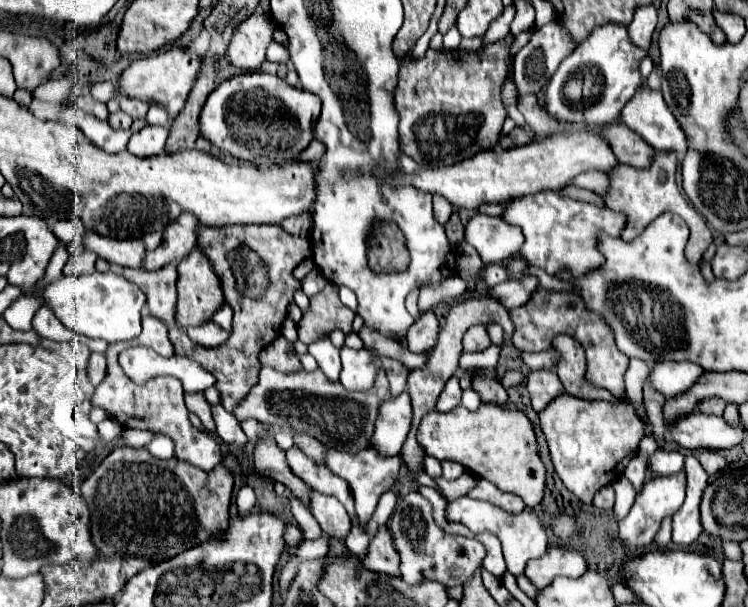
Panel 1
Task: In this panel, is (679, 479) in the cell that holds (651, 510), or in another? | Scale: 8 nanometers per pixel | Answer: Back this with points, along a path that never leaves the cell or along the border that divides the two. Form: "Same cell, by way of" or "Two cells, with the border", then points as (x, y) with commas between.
Same cell, by way of (661, 487)

